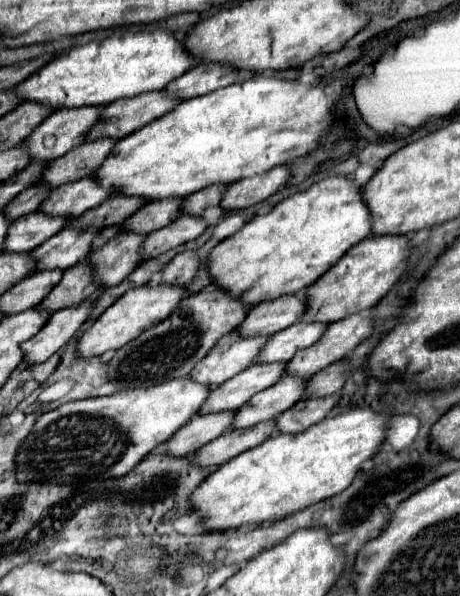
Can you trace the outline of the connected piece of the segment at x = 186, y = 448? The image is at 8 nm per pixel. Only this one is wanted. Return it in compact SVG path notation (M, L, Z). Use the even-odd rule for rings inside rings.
M222 411L212 415L196 415L188 425L182 425L170 439L164 443L162 451L168 455L188 455L204 447L208 441L220 437L230 429L230 423L234 419L234 411Z

